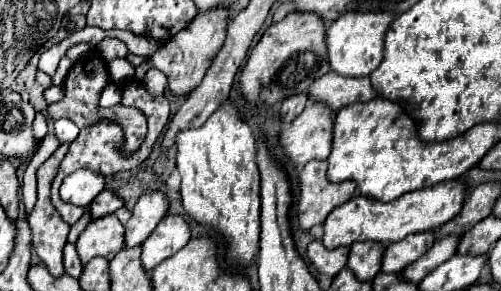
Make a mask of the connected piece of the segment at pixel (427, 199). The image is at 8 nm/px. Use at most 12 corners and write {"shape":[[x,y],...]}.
{"shape":[[449,180],[389,204],[353,196],[327,216],[325,248],[391,244],[463,208]]}

